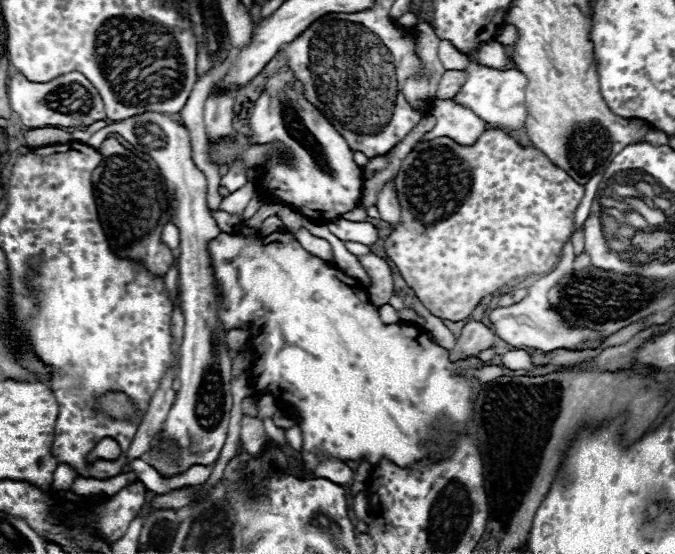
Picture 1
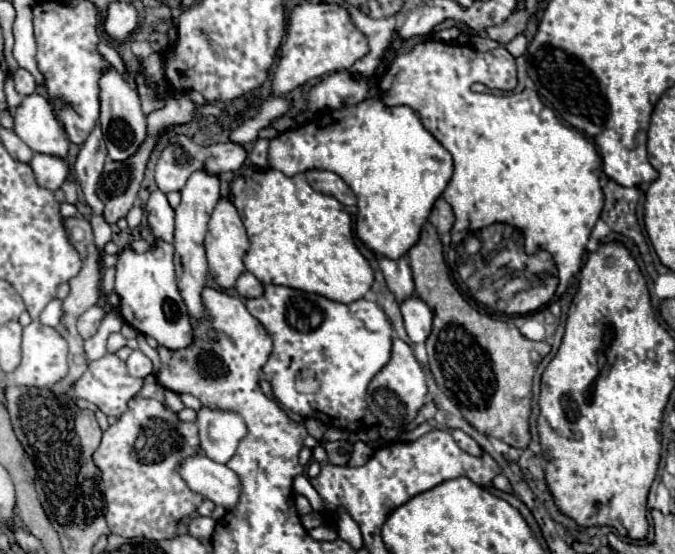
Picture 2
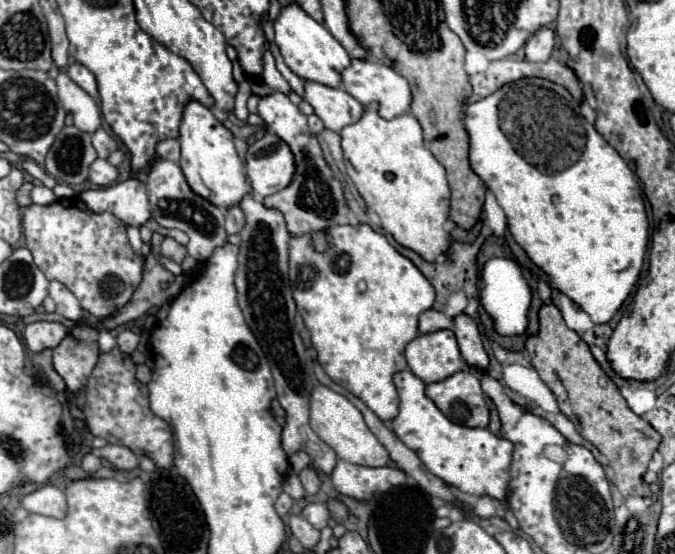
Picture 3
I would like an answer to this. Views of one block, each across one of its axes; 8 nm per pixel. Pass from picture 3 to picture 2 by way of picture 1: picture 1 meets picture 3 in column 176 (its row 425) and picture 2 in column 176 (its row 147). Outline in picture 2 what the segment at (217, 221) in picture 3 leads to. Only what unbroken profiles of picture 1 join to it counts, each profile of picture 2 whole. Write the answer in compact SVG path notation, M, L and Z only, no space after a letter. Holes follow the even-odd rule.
M176 134L168 140L166 148L162 150L158 162L156 162L156 170L154 170L154 178L156 178L156 184L162 192L172 192L172 190L182 190L186 180L190 178L192 172L200 170L200 168L206 168L208 172L212 174L222 174L222 172L236 172L244 160L246 160L246 148L242 144L236 144L236 142L220 142L220 144L212 144L212 146L198 146L194 144L188 136L184 134Z

